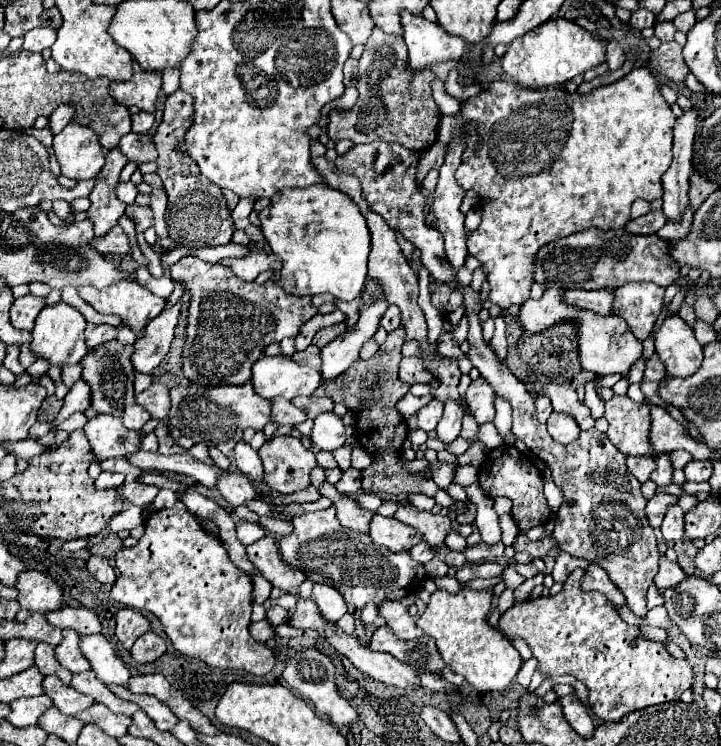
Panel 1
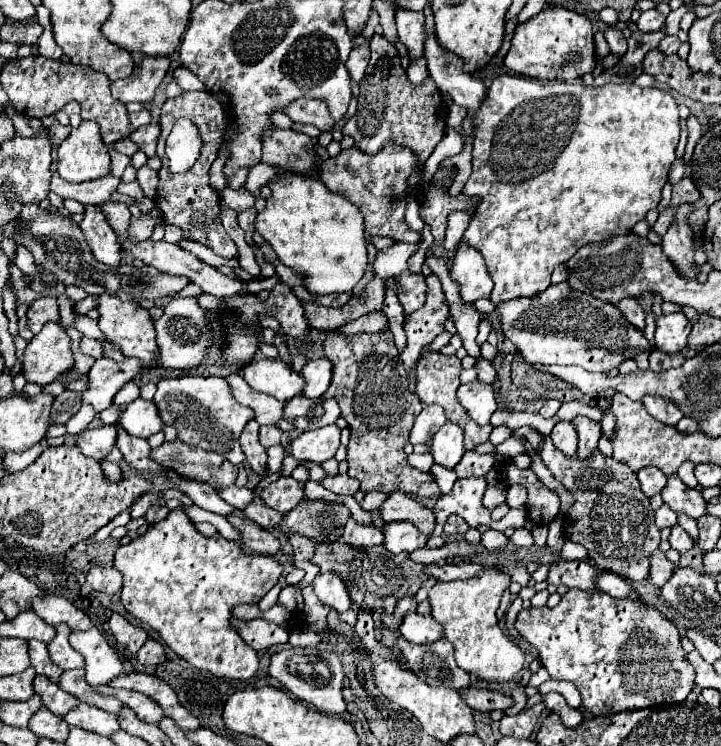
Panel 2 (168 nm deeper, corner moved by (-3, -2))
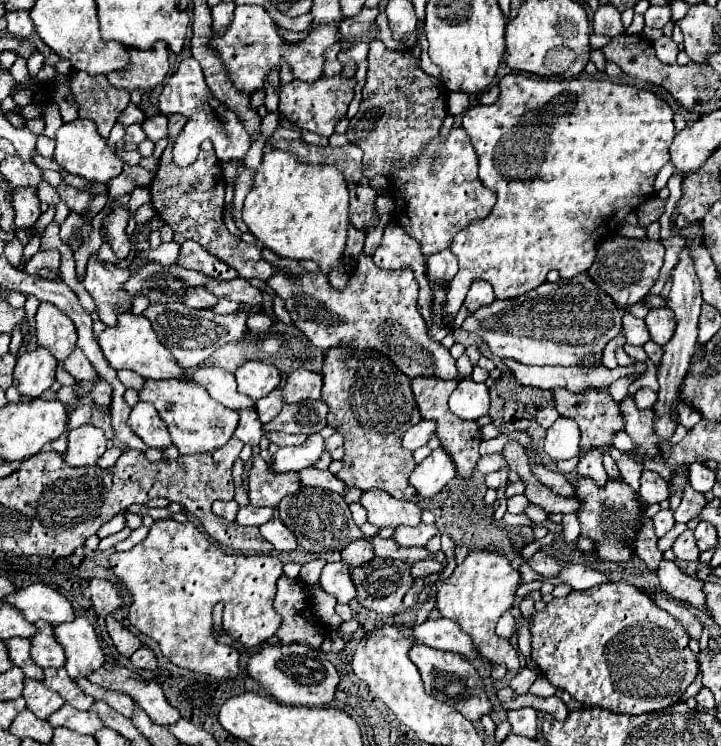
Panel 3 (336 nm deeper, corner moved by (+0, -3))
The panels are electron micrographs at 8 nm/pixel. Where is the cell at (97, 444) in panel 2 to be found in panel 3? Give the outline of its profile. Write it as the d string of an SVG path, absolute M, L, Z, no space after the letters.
M91 424L75 428L69 432L69 448L65 452L65 462L69 466L95 466L105 452L107 438L101 428Z

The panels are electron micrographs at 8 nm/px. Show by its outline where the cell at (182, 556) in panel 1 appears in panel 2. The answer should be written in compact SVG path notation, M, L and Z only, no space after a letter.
M182 507L170 511L164 521L154 523L144 535L122 547L114 555L114 567L124 577L120 601L132 617L148 623L154 631L158 631L166 645L196 669L204 669L216 677L226 679L252 679L258 673L260 661L256 651L244 643L238 631L232 629L230 621L232 609L236 605L260 601L278 583L282 567L276 559L248 555L236 543L226 541L224 537L214 539L200 535Z

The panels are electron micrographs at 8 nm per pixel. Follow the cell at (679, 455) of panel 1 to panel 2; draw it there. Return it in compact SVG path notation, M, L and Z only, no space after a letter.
M690 461L682 463L682 467L678 469L678 477L680 477L688 487L696 487L696 485L698 485L698 481L696 481L696 477L694 477L694 463L690 463Z

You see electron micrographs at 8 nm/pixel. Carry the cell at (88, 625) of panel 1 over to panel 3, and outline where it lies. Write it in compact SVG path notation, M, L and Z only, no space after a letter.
M31 584L19 588L11 596L7 596L5 602L15 606L27 622L45 620L55 626L75 618L71 602L45 584Z

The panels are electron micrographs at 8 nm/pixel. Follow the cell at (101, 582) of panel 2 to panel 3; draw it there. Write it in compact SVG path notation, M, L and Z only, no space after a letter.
M91 580L89 582L89 590L91 590L91 602L93 602L93 608L99 616L109 616L113 610L121 608L123 604L123 598L121 598L121 592L117 590L115 584L111 584L109 580Z

